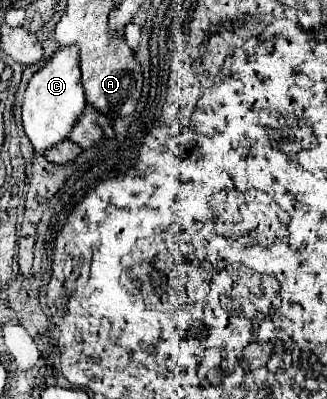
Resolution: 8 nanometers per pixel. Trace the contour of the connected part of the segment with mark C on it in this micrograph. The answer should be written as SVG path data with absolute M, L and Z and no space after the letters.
M77 47L57 49L55 55L31 77L23 99L23 129L35 151L43 155L57 143L69 139L69 133L83 115L85 105L87 101L81 85Z

